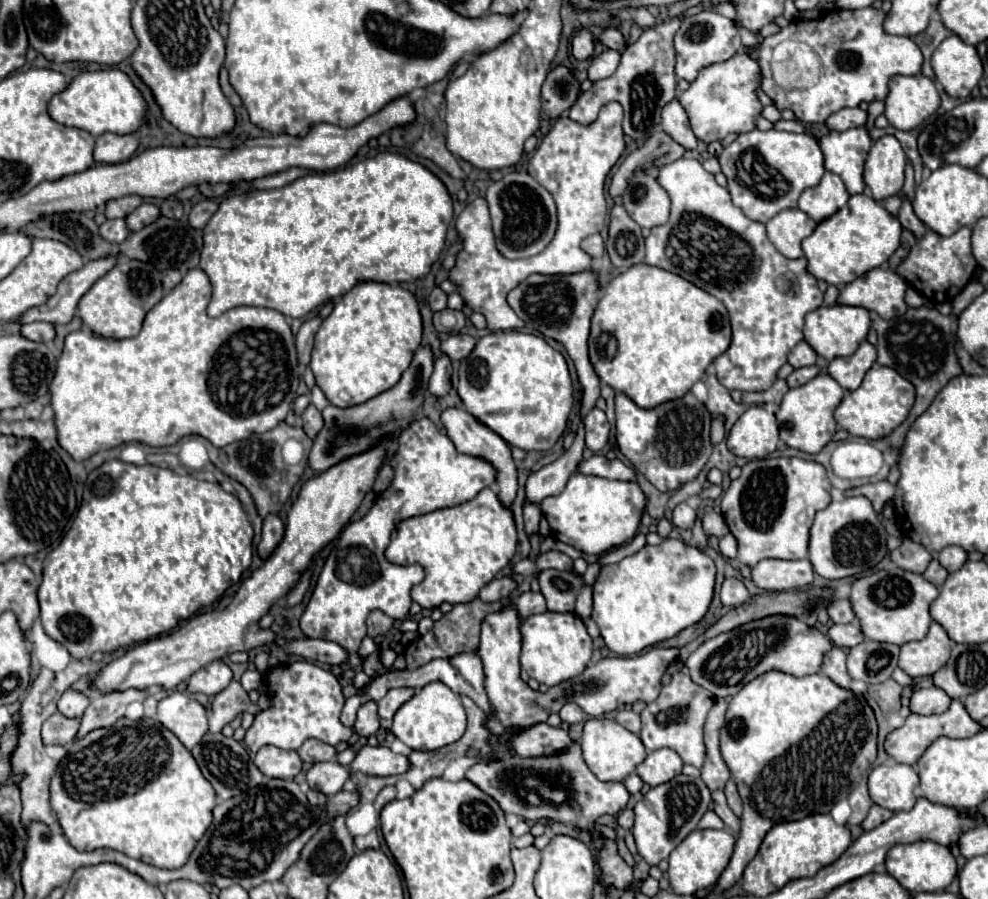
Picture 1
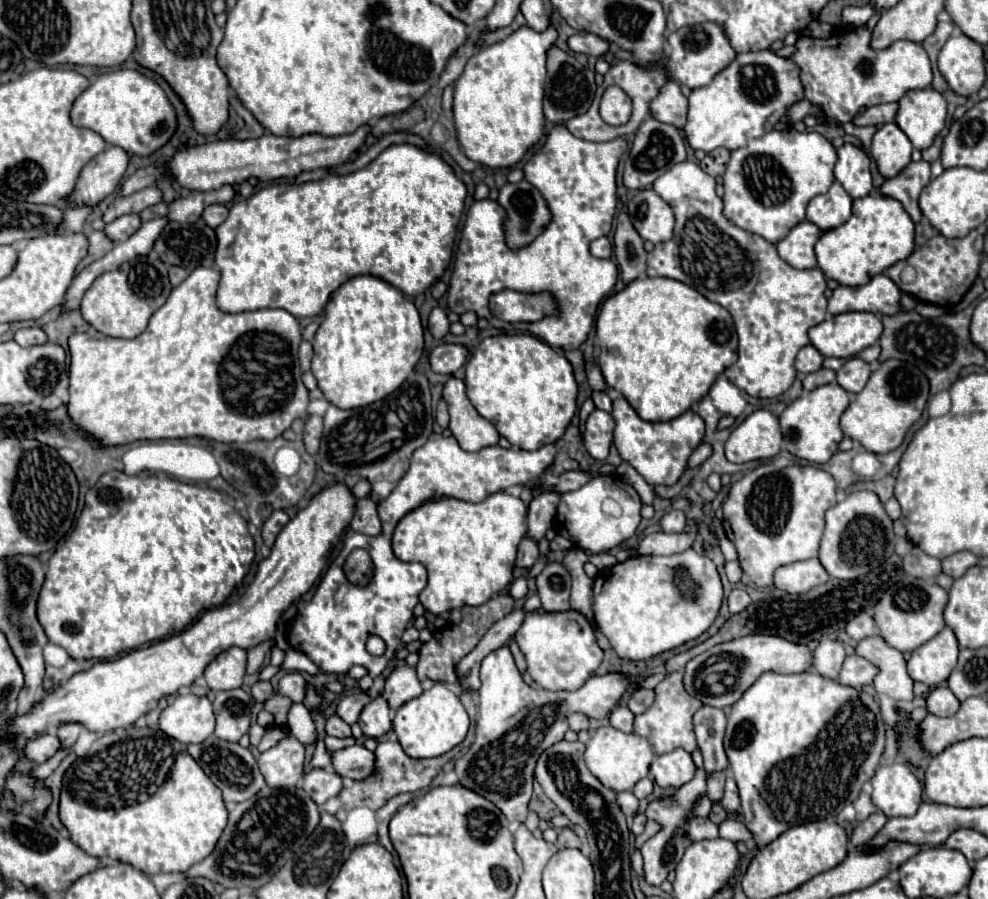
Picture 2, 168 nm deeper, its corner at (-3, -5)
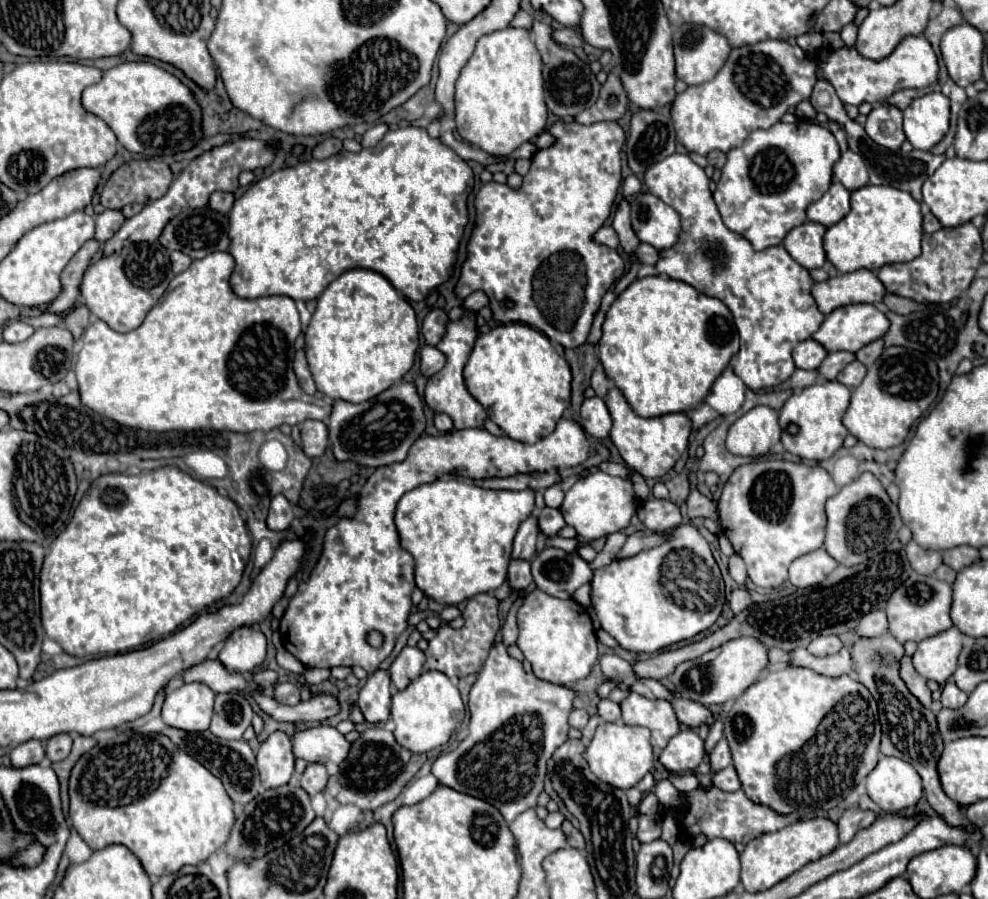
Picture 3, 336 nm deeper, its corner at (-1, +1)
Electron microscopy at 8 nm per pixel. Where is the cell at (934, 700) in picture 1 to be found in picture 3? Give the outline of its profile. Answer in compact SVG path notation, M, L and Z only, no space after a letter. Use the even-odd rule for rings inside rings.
M949 680L945 686L943 686L943 694L941 694L941 702L945 708L961 708L965 706L969 694L959 690L957 684L953 680Z

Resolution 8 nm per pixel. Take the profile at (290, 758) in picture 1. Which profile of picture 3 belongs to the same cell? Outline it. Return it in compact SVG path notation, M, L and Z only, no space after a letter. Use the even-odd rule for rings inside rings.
M273 732L257 752L257 768L265 788L273 790L285 786L293 774L295 758L291 756L289 736L283 732Z

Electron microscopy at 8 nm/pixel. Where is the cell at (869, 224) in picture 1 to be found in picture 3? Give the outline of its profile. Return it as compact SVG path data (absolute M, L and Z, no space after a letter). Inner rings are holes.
M867 184L851 192L851 204L849 214L825 234L827 260L839 272L855 272L861 268L877 272L885 264L909 262L921 254L923 214L921 204L909 192L893 186Z

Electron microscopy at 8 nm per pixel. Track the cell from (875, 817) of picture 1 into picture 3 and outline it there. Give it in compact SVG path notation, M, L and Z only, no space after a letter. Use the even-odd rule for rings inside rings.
M851 808L851 810L845 810L843 816L839 818L837 822L837 828L839 828L839 840L845 844L845 842L851 842L851 838L871 826L875 822L875 814L871 810L859 810L859 808Z

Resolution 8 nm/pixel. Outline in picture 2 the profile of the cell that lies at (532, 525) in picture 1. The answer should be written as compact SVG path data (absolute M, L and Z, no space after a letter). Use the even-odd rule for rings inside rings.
M525 536L519 544L519 552L517 552L517 566L523 566L523 568L531 568L539 558L539 546L533 538Z

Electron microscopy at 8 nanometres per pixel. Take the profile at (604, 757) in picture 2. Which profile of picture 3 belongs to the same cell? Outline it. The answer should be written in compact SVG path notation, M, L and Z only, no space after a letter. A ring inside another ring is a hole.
M601 722L591 744L587 746L583 758L587 760L591 772L599 780L603 780L605 784L611 784L615 788L629 790L653 768L653 748L651 748L649 738L651 738L649 730L643 726Z

